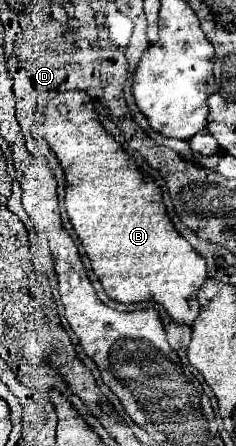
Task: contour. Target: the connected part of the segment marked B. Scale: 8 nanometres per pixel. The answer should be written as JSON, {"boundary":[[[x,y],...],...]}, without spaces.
{"boundary":[[[68,91],[54,97],[46,107],[42,137],[64,171],[66,213],[78,239],[82,241],[82,247],[92,263],[92,271],[100,279],[106,295],[120,303],[156,301],[164,305],[166,313],[174,323],[194,325],[200,311],[196,293],[208,277],[206,261],[170,223],[158,185],[150,177],[144,177],[138,171],[136,161],[120,149],[120,143],[114,141],[110,133],[104,131],[102,123],[98,121],[98,115],[92,109],[92,99],[84,91]]]}

